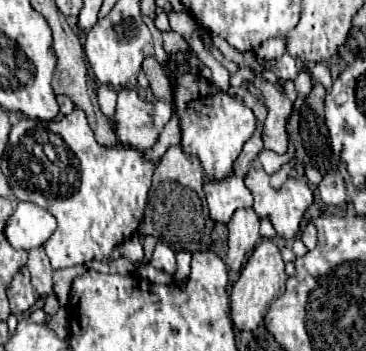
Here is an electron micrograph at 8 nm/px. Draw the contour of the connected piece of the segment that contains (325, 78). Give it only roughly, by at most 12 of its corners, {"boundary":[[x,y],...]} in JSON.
{"boundary":[[316,63],[310,69],[312,77],[326,89],[334,83],[328,67]]}

